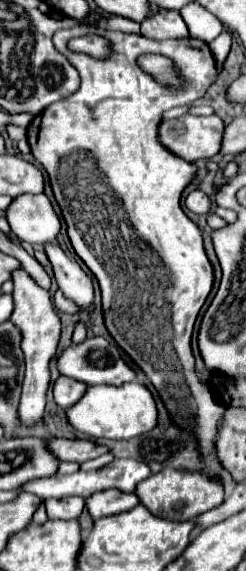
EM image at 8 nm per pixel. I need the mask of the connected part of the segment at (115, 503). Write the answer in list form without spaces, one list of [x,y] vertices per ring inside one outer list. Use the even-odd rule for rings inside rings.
[[[105,489],[87,497],[85,503],[87,503],[87,511],[91,519],[101,519],[107,515],[117,515],[117,513],[133,509],[135,505],[139,505],[139,499],[135,493],[123,493],[119,489]]]

